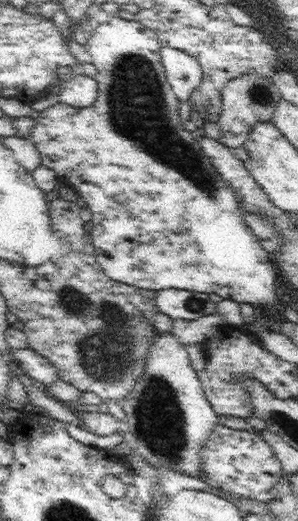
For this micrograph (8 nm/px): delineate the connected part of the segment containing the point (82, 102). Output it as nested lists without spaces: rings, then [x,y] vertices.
[[[82,75],[72,82],[63,83],[58,98],[62,104],[84,109],[93,106],[98,95],[97,79]]]

